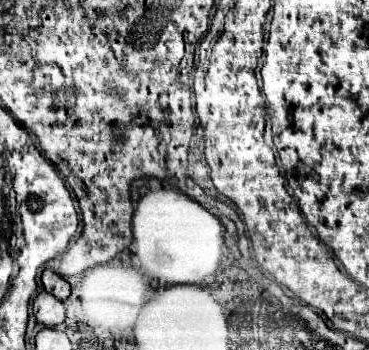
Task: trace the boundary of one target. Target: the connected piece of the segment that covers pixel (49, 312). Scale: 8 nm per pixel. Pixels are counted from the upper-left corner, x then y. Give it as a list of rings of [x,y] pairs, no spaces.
[[[40,292],[32,302],[32,310],[36,320],[48,328],[54,328],[64,322],[64,302],[54,298],[50,292]]]

